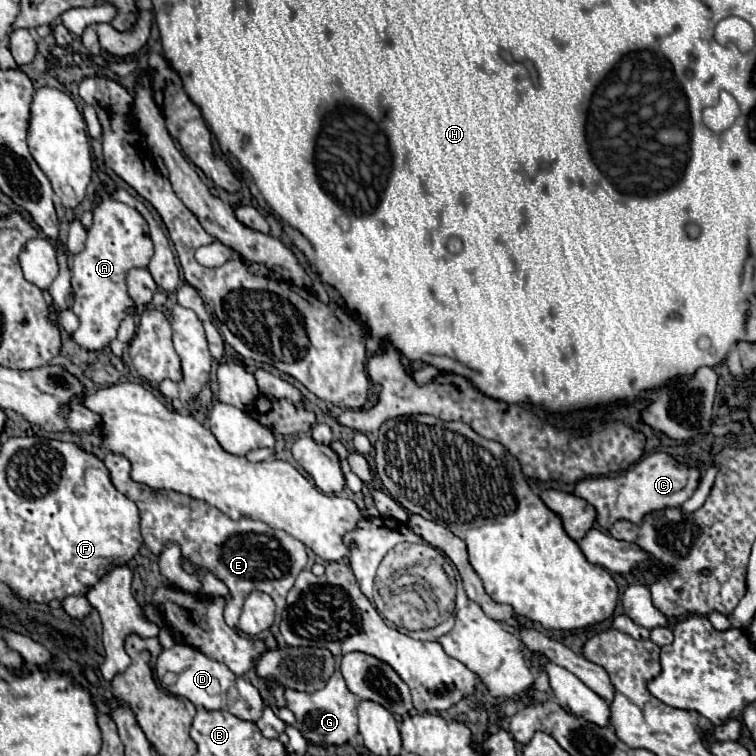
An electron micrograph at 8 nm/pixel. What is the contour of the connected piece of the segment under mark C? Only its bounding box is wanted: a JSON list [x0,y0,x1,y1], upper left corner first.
[575,453,701,527]

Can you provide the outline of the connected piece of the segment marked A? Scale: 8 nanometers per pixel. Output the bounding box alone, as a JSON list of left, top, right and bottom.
[71,197,153,349]

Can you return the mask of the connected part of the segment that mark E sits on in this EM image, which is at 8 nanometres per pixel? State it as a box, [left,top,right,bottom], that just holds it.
[105,453,307,627]

